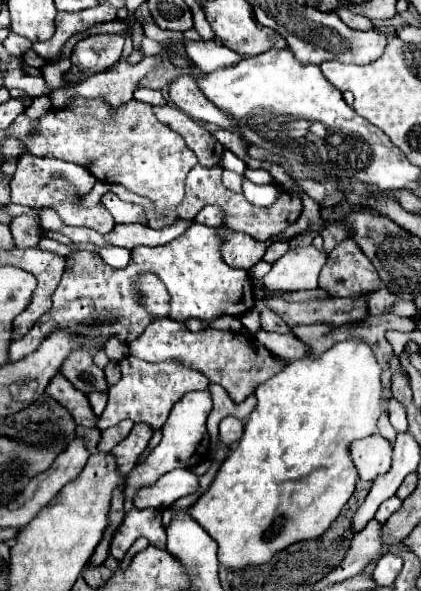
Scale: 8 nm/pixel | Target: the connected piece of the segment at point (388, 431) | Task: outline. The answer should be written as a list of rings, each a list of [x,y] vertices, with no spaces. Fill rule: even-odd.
[[[382,413],[382,417],[378,419],[378,433],[394,445],[394,441],[396,441],[396,431],[394,431],[394,427],[390,425],[390,421],[388,421],[388,415],[386,415],[386,413]]]

